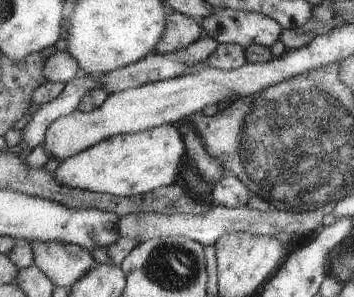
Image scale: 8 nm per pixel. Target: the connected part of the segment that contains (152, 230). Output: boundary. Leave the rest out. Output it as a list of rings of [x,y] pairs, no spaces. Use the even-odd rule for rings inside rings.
[[[327,203],[312,211],[285,211],[275,208],[274,211],[259,211],[247,207],[229,208],[225,205],[217,205],[209,209],[206,213],[185,214],[175,213],[174,215],[165,215],[161,213],[131,213],[120,217],[117,232],[120,237],[135,239],[138,243],[157,238],[160,236],[181,235],[191,240],[200,242],[202,245],[214,245],[221,236],[227,233],[246,232],[256,235],[271,235],[289,237],[293,234],[307,234],[313,232],[323,224],[323,216],[333,214],[338,203]]]

